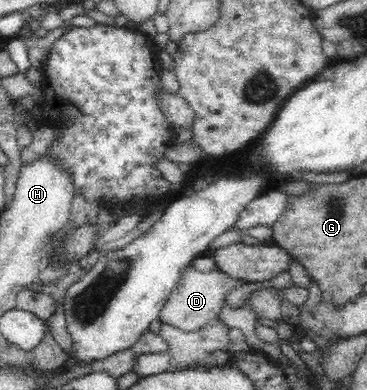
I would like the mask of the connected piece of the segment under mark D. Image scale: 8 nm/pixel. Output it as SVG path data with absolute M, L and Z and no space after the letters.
M190 266L182 270L180 281L175 285L169 298L162 306L159 319L186 332L195 332L210 322L214 322L221 313L225 297L229 294L223 283L230 284L231 291L243 286L244 281L232 280L218 268L201 272Z

